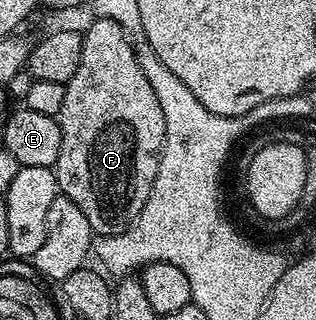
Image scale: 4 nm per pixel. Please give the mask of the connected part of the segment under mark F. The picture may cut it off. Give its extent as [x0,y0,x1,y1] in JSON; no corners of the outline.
[53,17,165,237]

